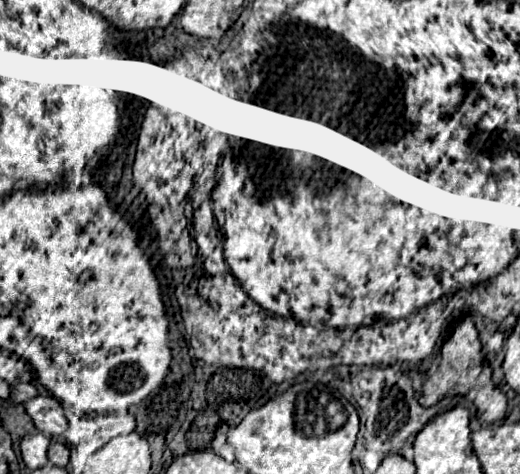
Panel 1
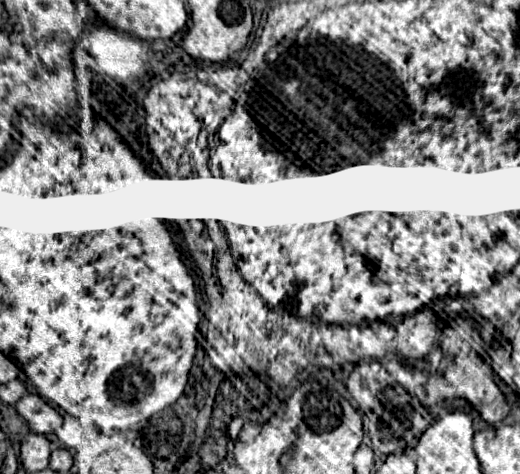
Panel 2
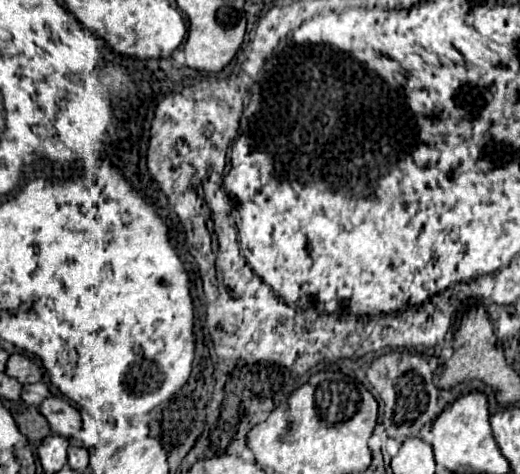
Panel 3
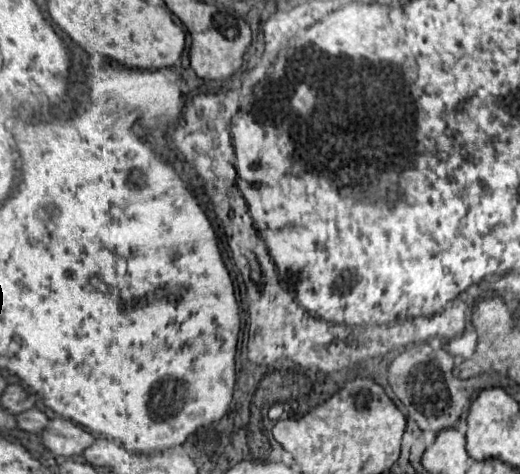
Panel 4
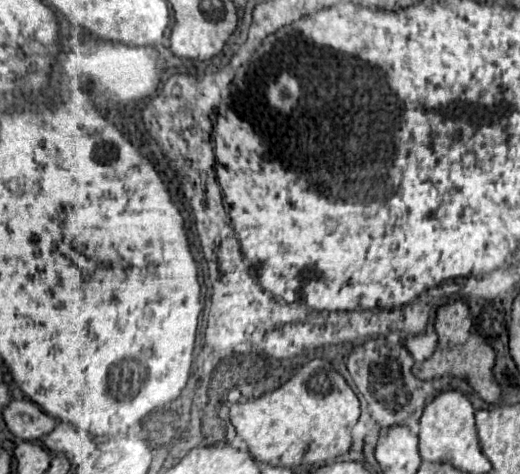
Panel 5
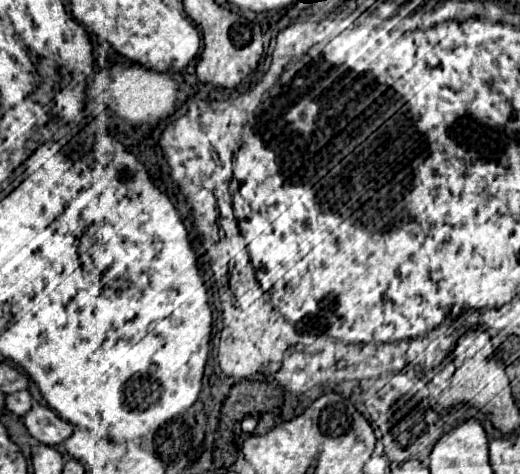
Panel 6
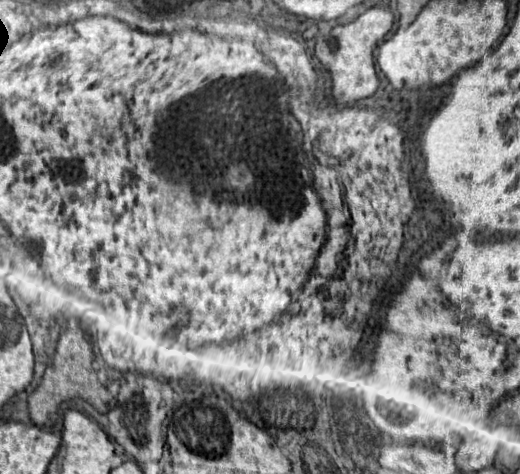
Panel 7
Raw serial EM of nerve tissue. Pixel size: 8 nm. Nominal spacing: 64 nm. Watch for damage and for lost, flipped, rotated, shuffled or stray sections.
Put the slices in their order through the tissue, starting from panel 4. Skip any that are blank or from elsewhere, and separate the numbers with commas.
4, 5, 6, 2, 3, 1, 7

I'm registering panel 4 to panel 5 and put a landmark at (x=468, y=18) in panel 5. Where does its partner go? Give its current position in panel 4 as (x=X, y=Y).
(x=472, y=6)

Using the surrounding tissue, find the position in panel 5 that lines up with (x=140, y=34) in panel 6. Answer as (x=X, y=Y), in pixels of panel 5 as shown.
(x=113, y=11)

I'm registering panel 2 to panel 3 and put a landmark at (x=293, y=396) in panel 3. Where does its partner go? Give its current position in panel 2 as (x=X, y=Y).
(x=280, y=409)

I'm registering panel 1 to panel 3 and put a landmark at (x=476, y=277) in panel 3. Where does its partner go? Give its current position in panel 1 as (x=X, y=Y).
(x=468, y=289)

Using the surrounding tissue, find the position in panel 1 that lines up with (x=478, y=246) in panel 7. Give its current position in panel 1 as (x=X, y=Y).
(x=61, y=206)

